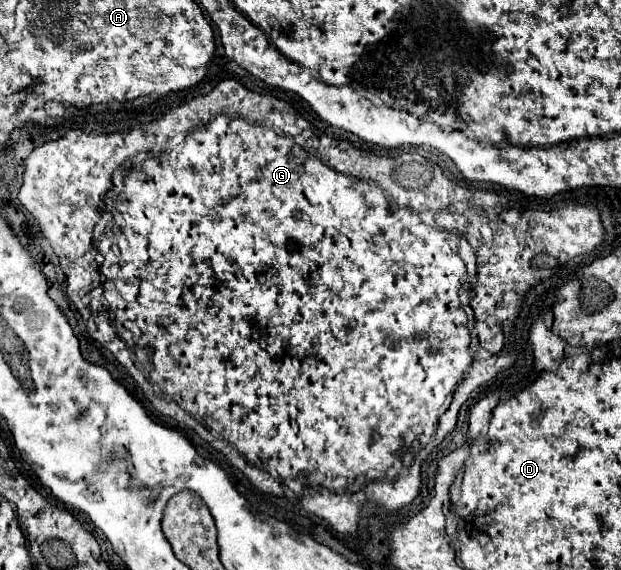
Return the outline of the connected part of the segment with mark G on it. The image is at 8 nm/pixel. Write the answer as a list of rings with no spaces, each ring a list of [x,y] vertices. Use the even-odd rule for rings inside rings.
[[[225,79],[225,80],[221,80],[221,81],[220,81],[220,82],[219,82],[219,83],[218,83],[218,84],[217,84],[217,86],[216,86],[216,87],[215,87],[215,88],[214,88],[214,89],[213,89],[213,90],[212,90],[212,91],[210,91],[210,92],[209,92],[209,93],[208,93],[208,94],[206,94],[206,95],[204,95],[204,96],[202,96],[202,99],[203,99],[203,100],[200,100],[200,101],[199,101],[199,105],[201,105],[201,107],[200,107],[200,106],[199,106],[199,108],[201,108],[201,110],[203,110],[203,112],[202,112],[202,113],[184,113],[184,104],[182,104],[182,105],[178,105],[178,106],[174,106],[174,107],[172,107],[172,108],[170,108],[170,109],[169,109],[169,110],[168,110],[168,111],[167,111],[167,112],[166,112],[166,113],[165,113],[165,114],[163,114],[163,115],[161,115],[161,117],[160,117],[160,118],[159,118],[159,117],[157,117],[157,119],[156,119],[156,120],[154,120],[154,121],[152,121],[152,122],[150,122],[150,123],[148,123],[148,124],[145,124],[145,125],[141,125],[141,126],[137,126],[137,127],[134,127],[134,128],[132,128],[132,129],[131,129],[131,130],[129,130],[129,131],[125,131],[125,133],[123,133],[123,131],[117,131],[117,133],[109,133],[109,135],[107,135],[107,133],[101,133],[101,135],[97,135],[97,133],[87,133],[87,131],[83,131],[83,129],[71,129],[71,131],[67,131],[67,135],[65,135],[65,137],[61,137],[61,139],[55,139],[55,141],[49,141],[49,143],[43,143],[43,145],[39,145],[39,147],[35,147],[35,149],[33,149],[33,151],[31,151],[31,153],[29,153],[29,157],[27,157],[27,159],[25,159],[25,173],[23,173],[23,185],[21,185],[21,189],[19,189],[19,201],[21,201],[21,203],[23,203],[23,205],[25,205],[25,207],[27,207],[27,211],[29,211],[29,213],[31,213],[31,215],[33,215],[33,217],[35,217],[35,219],[37,219],[37,221],[41,221],[41,231],[43,231],[43,235],[45,235],[45,239],[47,239],[47,241],[49,241],[49,243],[51,243],[51,247],[53,247],[53,251],[55,251],[55,253],[57,253],[57,255],[59,255],[59,261],[61,261],[61,267],[63,267],[63,271],[65,271],[65,275],[67,275],[67,297],[69,297],[69,299],[71,299],[71,301],[73,301],[73,303],[75,303],[75,307],[77,307],[77,309],[79,309],[79,311],[81,311],[81,313],[83,313],[83,317],[85,317],[85,321],[87,321],[87,319],[89,319],[89,317],[91,317],[91,315],[89,315],[89,311],[91,311],[91,309],[89,309],[89,307],[87,307],[87,305],[83,305],[83,297],[85,297],[85,295],[87,295],[87,293],[89,293],[89,291],[91,291],[91,289],[95,289],[95,287],[99,287],[99,285],[101,285],[101,275],[103,275],[103,297],[105,297],[105,301],[107,301],[107,305],[109,305],[109,309],[111,309],[111,313],[113,313],[113,325],[115,325],[115,329],[117,329],[117,333],[115,333],[115,329],[113,329],[113,327],[111,327],[111,321],[109,321],[109,319],[107,319],[107,317],[105,317],[105,313],[103,313],[103,317],[97,317],[97,319],[95,319],[95,331],[89,331],[89,333],[95,333],[95,335],[93,335],[93,337],[95,337],[95,339],[97,339],[97,341],[99,341],[99,343],[101,343],[101,345],[103,345],[103,347],[105,347],[105,349],[109,349],[109,351],[111,351],[111,353],[113,353],[113,355],[115,355],[115,357],[117,357],[117,359],[119,359],[119,361],[127,361],[127,359],[131,359],[131,351],[133,351],[133,349],[135,349],[135,357],[137,357],[137,361],[139,361],[139,363],[141,363],[141,365],[143,365],[143,369],[145,369],[145,371],[146,371],[146,373],[147,373],[147,376],[148,376],[148,377],[149,377],[149,379],[150,379],[150,380],[151,380],[151,382],[152,382],[152,383],[153,383],[153,384],[155,384],[155,385],[159,385],[159,389],[161,389],[161,391],[163,391],[163,395],[165,395],[165,397],[169,397],[169,399],[171,399],[171,401],[175,401],[175,403],[171,403],[171,401],[165,401],[165,399],[161,399],[161,397],[157,397],[157,395],[153,395],[153,399],[149,399],[149,401],[151,401],[151,403],[153,403],[153,405],[155,405],[155,407],[157,407],[157,411],[161,411],[161,413],[163,413],[163,415],[167,415],[167,417],[171,417],[171,419],[175,419],[175,421],[179,421],[179,423],[185,423],[185,425],[189,425],[189,415],[192,415],[192,417],[193,417],[193,418],[194,418],[194,419],[196,419],[196,420],[197,420],[197,421],[198,421],[198,422],[199,422],[199,423],[200,423],[200,425],[189,425],[189,427],[191,427],[191,429],[193,429],[193,431],[197,431],[197,433],[198,433],[198,434],[199,434],[199,436],[200,436],[200,437],[201,437],[201,438],[202,438],[202,439],[205,439],[205,441],[207,441],[207,443],[209,443],[209,445],[213,445],[213,447],[215,447],[215,449],[217,449],[217,451],[221,451],[221,453],[223,453],[223,455],[225,455],[225,457],[227,457],[227,459],[229,459],[229,461],[231,461],[231,465],[235,465],[235,467],[237,467],[237,469],[241,469],[241,471],[243,471],[243,473],[245,473],[245,475],[247,475],[247,477],[249,477],[249,481],[251,481],[251,483],[253,483],[253,485],[255,485],[255,487],[257,487],[257,489],[259,489],[259,491],[265,491],[265,493],[269,493],[269,495],[277,495],[277,497],[285,497],[285,499],[291,499],[291,501],[293,501],[293,499],[303,499],[303,505],[305,505],[305,503],[307,503],[307,505],[305,505],[305,509],[307,509],[307,511],[309,511],[309,513],[313,513],[313,515],[317,515],[317,517],[321,517],[321,519],[323,519],[323,521],[327,521],[327,523],[329,523],[329,525],[331,525],[331,527],[333,527],[333,529],[335,529],[335,531],[337,531],[337,533],[345,533],[345,535],[355,535],[355,533],[357,533],[357,527],[359,527],[359,511],[361,511],[361,505],[363,505],[363,503],[367,503],[367,497],[365,497],[365,493],[353,493],[353,495],[351,495],[351,493],[347,493],[347,491],[337,491],[337,490],[338,490],[338,489],[339,489],[339,488],[338,488],[338,487],[345,487],[345,485],[347,485],[347,483],[349,483],[349,481],[350,481],[350,482],[352,482],[352,481],[357,481],[357,483],[367,483],[367,481],[383,481],[383,479],[395,479],[395,477],[397,477],[397,475],[399,475],[399,473],[401,473],[401,471],[403,471],[403,469],[405,469],[405,467],[409,467],[409,465],[411,465],[411,461],[413,461],[413,457],[415,457],[415,455],[417,455],[417,453],[419,453],[419,451],[421,451],[421,449],[423,449],[423,447],[425,447],[425,445],[427,445],[427,443],[429,443],[429,441],[430,441],[430,443],[429,443],[429,444],[428,444],[428,446],[429,446],[429,447],[430,447],[430,453],[431,453],[431,451],[432,451],[432,450],[433,450],[433,449],[434,449],[434,448],[435,448],[435,447],[437,447],[437,446],[438,446],[438,445],[439,445],[439,444],[440,444],[440,443],[441,443],[441,442],[442,442],[442,441],[443,441],[443,440],[444,440],[444,438],[445,438],[445,437],[446,437],[446,435],[447,435],[447,434],[448,434],[448,433],[450,433],[450,432],[451,432],[451,431],[453,431],[453,430],[454,430],[454,429],[455,429],[455,426],[456,426],[456,423],[457,423],[457,419],[458,419],[458,414],[459,414],[459,411],[460,411],[460,409],[461,409],[461,407],[462,407],[462,405],[463,405],[463,404],[464,404],[464,403],[465,403],[465,401],[466,401],[466,400],[467,400],[467,399],[468,399],[468,398],[469,398],[469,396],[470,396],[470,394],[471,394],[471,393],[472,393],[472,391],[474,391],[474,390],[475,390],[475,389],[476,389],[476,388],[478,388],[478,387],[479,387],[479,386],[480,386],[480,385],[482,385],[482,384],[484,384],[484,383],[485,383],[485,381],[486,381],[486,379],[480,379],[480,378],[479,378],[479,377],[477,377],[477,350],[474,350],[474,351],[476,351],[476,352],[473,352],[473,350],[471,350],[471,333],[469,333],[469,329],[467,329],[467,313],[465,313],[465,311],[463,311],[463,307],[461,307],[461,297],[459,297],[459,289],[461,289],[461,287],[463,287],[463,285],[465,285],[465,283],[474,283],[474,285],[471,285],[471,288],[470,288],[470,286],[469,286],[469,287],[468,287],[468,294],[469,294],[469,291],[470,291],[470,295],[469,295],[469,296],[470,296],[470,300],[471,300],[471,307],[473,307],[473,311],[475,311],[475,331],[477,331],[477,336],[476,336],[476,341],[477,341],[477,337],[479,337],[479,345],[480,345],[480,347],[482,347],[482,348],[484,348],[484,349],[486,349],[486,350],[487,350],[487,351],[488,351],[488,352],[489,352],[489,353],[492,353],[492,354],[498,354],[498,353],[499,353],[499,352],[501,352],[501,350],[503,350],[503,349],[504,349],[504,348],[505,348],[505,349],[508,349],[508,353],[503,353],[503,355],[499,355],[499,363],[497,363],[497,369],[491,369],[491,371],[495,371],[495,373],[499,373],[499,371],[503,371],[503,369],[509,369],[509,367],[511,367],[511,365],[513,365],[513,363],[515,363],[515,353],[514,353],[514,347],[513,347],[513,345],[515,345],[515,344],[514,344],[514,343],[515,343],[515,342],[514,342],[514,341],[513,341],[513,339],[507,339],[507,329],[513,329],[513,325],[515,325],[515,319],[516,319],[516,318],[517,318],[517,316],[518,316],[518,313],[519,313],[519,310],[520,310],[520,309],[521,309],[521,303],[523,303],[523,297],[525,297],[525,293],[527,293],[527,291],[529,291],[529,289],[531,289],[531,287],[535,287],[535,285],[537,285],[537,283],[539,283],[539,281],[543,281],[543,279],[547,279],[547,277],[549,277],[549,275],[551,275],[551,271],[553,271],[553,269],[555,269],[555,267],[559,267],[559,261],[563,261],[563,263],[567,263],[567,261],[569,261],[569,259],[573,259],[573,257],[577,257],[577,255],[583,255],[583,253],[589,253],[589,251],[593,251],[593,249],[595,249],[595,247],[597,247],[597,245],[599,245],[599,243],[601,243],[601,241],[603,241],[603,237],[605,237],[605,229],[603,229],[603,225],[601,225],[601,219],[599,219],[599,211],[597,211],[597,207],[593,207],[593,205],[569,205],[569,207],[561,207],[561,209],[555,209],[555,211],[539,211],[539,209],[525,209],[525,210],[523,210],[523,211],[522,211],[522,210],[519,210],[519,209],[517,209],[517,208],[507,208],[507,207],[506,207],[506,206],[505,206],[505,205],[504,205],[504,203],[506,203],[506,204],[507,204],[507,199],[506,199],[506,197],[505,197],[505,196],[504,196],[504,195],[502,195],[502,194],[500,194],[500,193],[495,193],[495,192],[490,192],[490,191],[481,191],[481,193],[487,193],[487,197],[485,197],[485,201],[487,201],[487,203],[485,203],[485,205],[483,205],[483,209],[485,209],[485,211],[481,211],[481,209],[479,209],[479,207],[475,207],[475,205],[473,205],[473,203],[465,203],[465,201],[473,201],[473,193],[471,193],[471,191],[469,191],[469,189],[463,189],[463,187],[459,187],[459,185],[457,185],[457,183],[453,183],[453,181],[449,181],[449,179],[447,179],[447,177],[445,177],[445,173],[443,173],[443,171],[441,171],[441,169],[439,169],[439,165],[435,165],[435,163],[431,163],[431,161],[428,161],[428,160],[427,160],[427,159],[425,159],[425,158],[424,158],[424,157],[422,157],[422,156],[420,156],[420,155],[419,155],[419,154],[417,154],[417,153],[404,153],[404,154],[402,154],[402,155],[399,155],[399,157],[379,157],[379,155],[375,155],[375,153],[371,153],[371,151],[363,151],[363,149],[361,149],[361,148],[357,148],[357,147],[353,147],[353,145],[352,145],[352,143],[350,143],[350,142],[348,142],[348,141],[345,141],[345,140],[336,140],[336,139],[335,139],[335,138],[333,138],[333,137],[331,137],[331,136],[329,136],[329,135],[326,135],[326,134],[325,134],[325,133],[322,133],[322,134],[320,134],[320,135],[317,135],[317,136],[316,136],[316,133],[315,133],[315,132],[314,132],[314,130],[313,130],[313,132],[312,132],[312,131],[311,131],[311,130],[310,130],[310,129],[309,129],[309,130],[308,130],[308,131],[306,131],[306,132],[305,132],[305,131],[304,131],[304,132],[303,132],[303,134],[301,134],[301,135],[297,135],[297,136],[294,136],[294,137],[292,137],[292,136],[287,136],[287,135],[279,135],[279,133],[275,133],[275,131],[273,131],[273,129],[281,129],[281,131],[285,131],[285,129],[283,129],[283,127],[285,127],[285,123],[283,123],[283,119],[281,119],[281,115],[279,115],[279,107],[277,107],[277,109],[275,109],[275,107],[271,107],[271,109],[267,109],[267,115],[262,115],[262,109],[265,109],[265,108],[266,108],[266,107],[269,107],[269,108],[270,108],[270,101],[272,101],[272,99],[273,99],[273,98],[272,98],[272,96],[270,96],[270,95],[263,95],[263,94],[258,94],[258,93],[256,93],[256,92],[254,92],[254,91],[251,91],[251,90],[249,90],[249,89],[247,89],[247,88],[245,88],[245,87],[244,87],[244,86],[242,86],[242,85],[241,85],[241,84],[240,84],[240,83],[239,83],[239,81],[237,81],[237,80],[235,80],[235,79]],[[200,122],[202,122],[202,124],[205,124],[205,125],[203,125],[203,127],[200,127],[200,126],[198,126],[198,127],[196,127],[196,126],[197,126],[197,125],[198,125],[198,124],[199,124],[199,123],[200,123]],[[157,143],[167,143],[167,146],[166,146],[166,147],[165,147],[165,148],[164,148],[164,149],[163,149],[163,150],[162,150],[162,151],[161,151],[161,152],[160,152],[160,153],[159,153],[159,154],[150,154],[150,153],[149,153],[149,151],[151,151],[151,153],[157,153],[157,151],[159,151],[159,147],[157,147]],[[127,159],[132,159],[132,160],[131,160],[131,161],[129,161],[129,162],[127,162],[127,163],[128,163],[128,165],[129,165],[129,169],[127,169],[127,171],[125,171],[125,175],[123,175],[123,189],[121,189],[121,193],[117,193],[117,195],[115,195],[115,197],[113,197],[113,209],[111,209],[111,215],[113,215],[113,223],[111,223],[111,233],[113,233],[113,235],[111,235],[111,237],[103,237],[103,239],[101,239],[101,241],[97,241],[97,243],[95,243],[95,245],[97,245],[97,251],[99,251],[99,253],[101,253],[101,255],[103,255],[103,257],[105,257],[105,259],[103,259],[103,263],[101,263],[101,267],[97,267],[97,263],[95,263],[95,247],[93,247],[93,241],[91,241],[91,239],[93,239],[93,227],[95,227],[95,225],[97,225],[97,221],[99,221],[99,217],[101,217],[101,209],[99,209],[99,205],[97,205],[97,203],[99,203],[99,199],[97,199],[97,197],[95,197],[95,195],[93,195],[93,191],[109,191],[109,189],[111,189],[111,187],[113,187],[113,183],[111,183],[111,173],[113,173],[113,169],[115,169],[115,167],[117,167],[117,165],[121,165],[121,163],[123,163],[123,161],[127,161]],[[490,208],[498,208],[498,209],[499,209],[499,208],[500,208],[500,209],[501,209],[501,213],[499,213],[499,215],[497,215],[497,219],[495,219],[495,221],[493,221],[493,220],[490,220],[490,219],[489,219],[489,218],[488,218],[488,217],[487,217],[487,213],[486,213],[486,209],[490,209]],[[457,209],[459,209],[459,217],[461,217],[461,225],[459,225],[459,227],[457,227],[457,229],[443,229],[443,227],[453,227],[453,215],[457,215]],[[457,383],[459,383],[459,384],[458,384],[458,385],[459,385],[459,387],[458,387],[458,386],[457,386],[457,389],[456,389],[456,391],[455,391],[455,392],[454,392],[454,394],[453,394],[453,400],[452,400],[452,403],[451,403],[451,404],[450,404],[450,406],[449,406],[449,408],[448,408],[448,410],[447,410],[447,411],[446,411],[446,412],[445,412],[445,413],[444,413],[444,414],[443,414],[443,415],[442,415],[442,416],[441,416],[441,417],[439,417],[439,409],[441,409],[441,405],[443,405],[443,403],[445,403],[445,397],[447,397],[447,395],[449,395],[449,393],[453,393],[453,389],[455,389],[455,385],[457,385]],[[267,471],[275,471],[275,473],[277,473],[277,475],[279,475],[279,477],[281,477],[281,479],[295,479],[295,481],[299,481],[299,483],[301,483],[301,485],[305,485],[305,487],[315,487],[315,488],[316,488],[316,487],[317,487],[317,486],[321,486],[321,489],[319,489],[319,493],[317,493],[317,491],[315,491],[315,489],[307,489],[307,491],[309,491],[309,493],[303,493],[303,495],[295,495],[295,493],[293,493],[293,491],[291,491],[291,489],[287,489],[287,487],[285,487],[285,485],[283,485],[283,481],[281,481],[281,479],[275,479],[275,477],[271,477],[271,475],[269,475],[269,473],[267,473]]]

